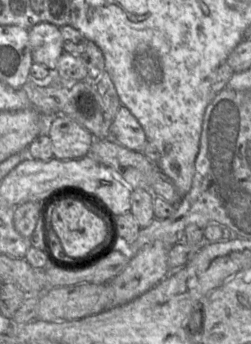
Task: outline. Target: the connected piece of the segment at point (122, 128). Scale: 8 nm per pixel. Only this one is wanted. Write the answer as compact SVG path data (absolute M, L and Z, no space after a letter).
M120 106L110 125L110 137L122 146L143 153L147 142L144 129L128 108Z

